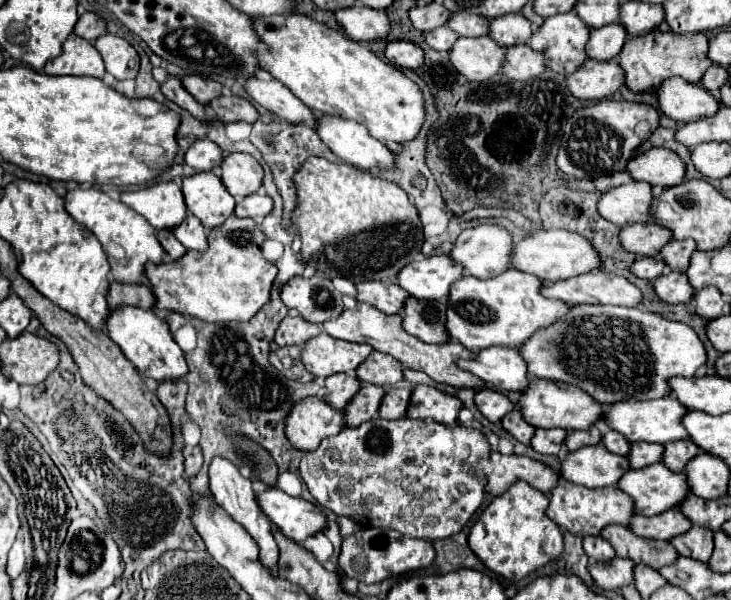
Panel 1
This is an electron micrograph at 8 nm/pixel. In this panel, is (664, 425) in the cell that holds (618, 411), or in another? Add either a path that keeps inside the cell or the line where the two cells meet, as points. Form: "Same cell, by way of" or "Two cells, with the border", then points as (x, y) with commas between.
Same cell, by way of (644, 413)

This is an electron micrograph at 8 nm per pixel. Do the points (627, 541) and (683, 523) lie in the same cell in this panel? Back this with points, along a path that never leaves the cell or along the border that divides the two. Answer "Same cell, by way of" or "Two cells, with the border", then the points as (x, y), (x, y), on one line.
Two cells, with the border (629, 527), (633, 531), (633, 534), (636, 534), (641, 538), (669, 541)

